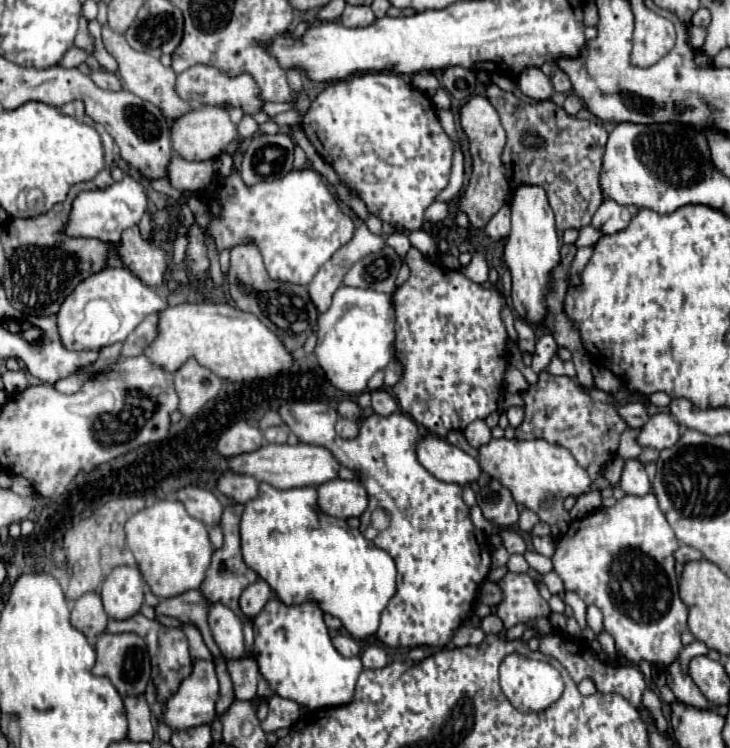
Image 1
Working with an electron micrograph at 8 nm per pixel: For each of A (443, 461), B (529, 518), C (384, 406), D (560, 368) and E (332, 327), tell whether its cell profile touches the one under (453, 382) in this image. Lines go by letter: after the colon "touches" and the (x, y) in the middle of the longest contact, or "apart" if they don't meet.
A: touches (435, 435)
B: apart
C: touches (395, 399)
D: apart
E: touches (395, 325)

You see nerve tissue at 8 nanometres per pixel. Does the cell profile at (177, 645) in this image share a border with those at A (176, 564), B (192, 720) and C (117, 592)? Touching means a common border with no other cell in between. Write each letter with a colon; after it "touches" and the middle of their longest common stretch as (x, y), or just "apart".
A: apart
B: touches (185, 678)
C: touches (124, 618)

